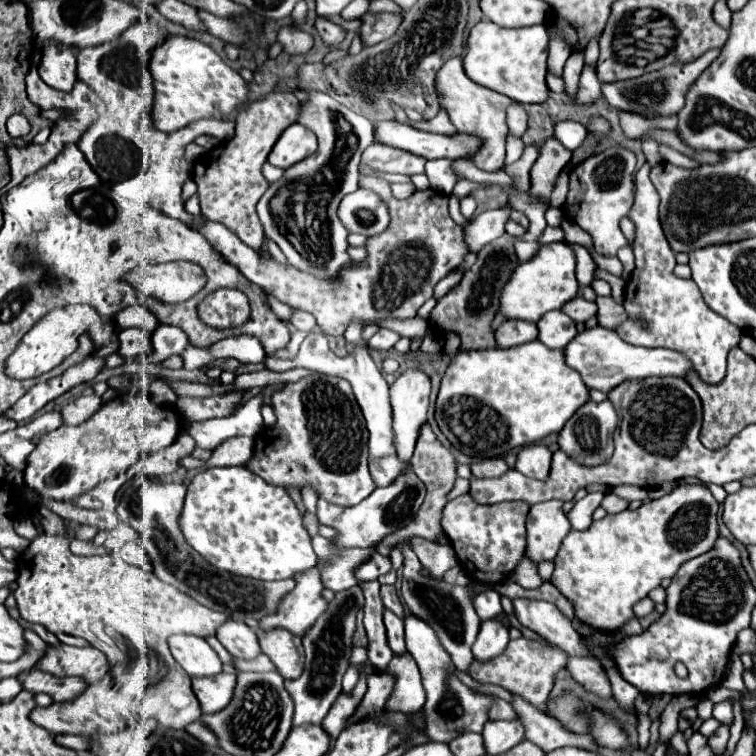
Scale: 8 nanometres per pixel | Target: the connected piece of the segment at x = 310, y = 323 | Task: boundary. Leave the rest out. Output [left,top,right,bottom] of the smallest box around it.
[290,310,316,332]

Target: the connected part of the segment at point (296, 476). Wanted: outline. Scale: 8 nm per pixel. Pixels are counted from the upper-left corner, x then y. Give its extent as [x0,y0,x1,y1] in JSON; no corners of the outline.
[244,374,376,506]

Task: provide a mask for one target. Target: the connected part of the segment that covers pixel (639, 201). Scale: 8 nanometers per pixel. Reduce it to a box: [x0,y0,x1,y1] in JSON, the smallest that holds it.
[616,162,742,384]

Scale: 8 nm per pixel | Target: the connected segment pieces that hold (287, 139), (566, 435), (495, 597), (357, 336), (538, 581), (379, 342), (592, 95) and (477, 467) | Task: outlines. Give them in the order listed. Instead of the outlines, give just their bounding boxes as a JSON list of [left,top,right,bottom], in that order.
[[268,124,318,168],[558,400,616,466],[474,588,502,620],[344,320,364,344],[512,556,544,588],[370,328,402,350],[578,66,600,102],[470,457,510,478]]

